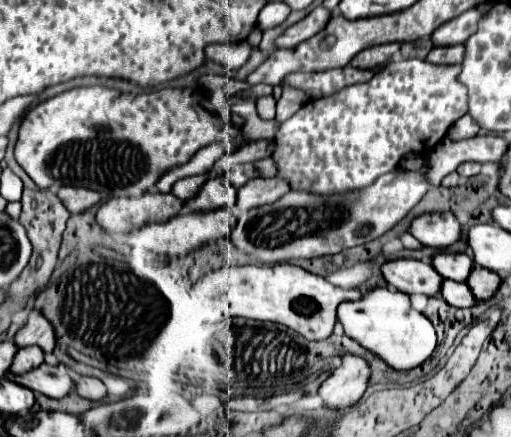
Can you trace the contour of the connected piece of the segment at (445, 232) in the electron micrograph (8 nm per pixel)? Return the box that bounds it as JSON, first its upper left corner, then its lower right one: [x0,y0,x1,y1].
[408,212,460,248]

